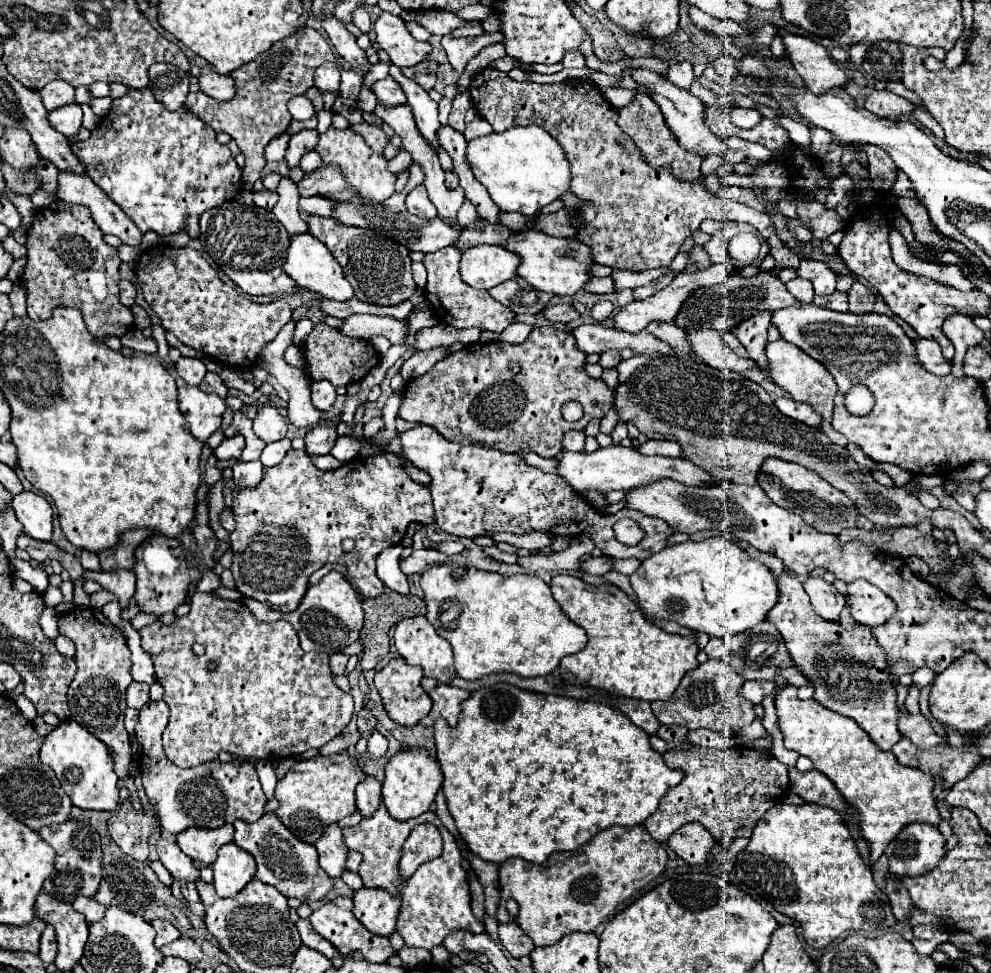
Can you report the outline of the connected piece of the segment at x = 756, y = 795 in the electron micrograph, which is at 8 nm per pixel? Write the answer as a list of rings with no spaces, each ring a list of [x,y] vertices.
[[[682,743],[682,747],[672,747],[662,757],[668,767],[684,771],[684,779],[662,797],[660,807],[644,821],[648,833],[662,845],[666,845],[674,831],[694,821],[702,823],[724,847],[736,837],[750,837],[758,819],[784,799],[790,785],[786,765],[768,751],[750,747],[714,749]]]

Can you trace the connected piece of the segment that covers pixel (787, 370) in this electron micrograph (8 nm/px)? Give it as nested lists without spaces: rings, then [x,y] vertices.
[[[778,339],[778,341],[772,341],[766,345],[766,357],[770,361],[770,367],[768,371],[772,373],[772,381],[786,389],[794,401],[802,401],[802,403],[810,403],[810,407],[814,407],[814,411],[818,411],[818,415],[822,415],[822,431],[830,437],[832,443],[836,445],[842,445],[846,447],[848,445],[848,439],[834,431],[830,419],[832,419],[832,409],[834,409],[834,395],[836,395],[836,383],[834,383],[834,377],[816,361],[812,359],[810,355],[806,355],[800,347],[794,347],[792,343],[786,343],[784,339]]]

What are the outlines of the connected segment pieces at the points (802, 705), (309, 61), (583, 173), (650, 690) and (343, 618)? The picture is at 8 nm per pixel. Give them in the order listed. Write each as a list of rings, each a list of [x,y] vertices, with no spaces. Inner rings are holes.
[[[788,685],[784,691],[780,691],[776,695],[776,713],[778,713],[782,733],[784,733],[784,747],[792,749],[800,755],[806,755],[814,763],[814,769],[824,773],[838,787],[838,791],[844,795],[844,799],[860,811],[862,835],[870,841],[870,861],[872,863],[878,861],[878,857],[884,853],[888,843],[906,825],[916,823],[916,821],[930,823],[934,827],[940,825],[942,817],[936,811],[936,801],[932,797],[932,787],[934,787],[932,775],[924,773],[916,767],[900,765],[892,751],[882,751],[876,743],[872,743],[872,739],[866,735],[866,731],[862,731],[862,727],[858,727],[858,723],[854,723],[850,717],[834,713],[834,711],[822,707],[820,703],[816,703],[814,699],[808,699],[808,701],[798,699],[798,689],[792,685]]]
[[[302,27],[296,35],[278,41],[270,51],[258,55],[250,63],[242,65],[232,73],[236,81],[236,95],[230,101],[216,101],[206,93],[188,93],[186,107],[196,113],[202,121],[206,121],[214,131],[228,133],[240,147],[246,157],[246,169],[242,169],[242,189],[252,191],[256,179],[266,165],[264,147],[270,139],[284,133],[292,121],[290,111],[286,107],[288,99],[300,93],[306,93],[314,87],[314,71],[326,61],[334,61],[334,51],[330,43],[318,31],[310,27]]]
[[[486,67],[478,75],[472,77],[468,87],[470,99],[480,117],[484,117],[494,131],[506,131],[514,125],[540,125],[550,131],[550,135],[562,143],[570,165],[572,165],[572,193],[580,199],[592,201],[590,207],[582,207],[582,219],[586,221],[586,229],[578,233],[578,239],[594,249],[594,261],[600,265],[608,265],[612,269],[656,269],[666,267],[678,255],[680,245],[698,229],[702,219],[716,221],[746,221],[754,225],[764,239],[774,235],[774,221],[766,211],[756,211],[748,205],[742,205],[732,199],[714,197],[704,189],[702,181],[684,183],[670,175],[666,169],[648,167],[644,157],[640,155],[634,141],[616,125],[618,109],[610,105],[610,101],[602,95],[602,91],[588,79],[568,79],[554,85],[536,85],[536,83],[518,83],[508,77],[508,73],[498,71],[494,67]]]
[[[556,575],[552,577],[550,587],[566,617],[580,625],[588,635],[584,651],[560,661],[560,677],[566,683],[604,689],[608,693],[618,693],[620,697],[652,703],[670,699],[682,677],[700,665],[696,659],[700,651],[696,639],[666,633],[650,623],[620,587],[590,585],[574,575]]]
[[[330,571],[318,583],[310,585],[304,599],[300,601],[300,607],[294,613],[282,615],[278,611],[272,611],[264,603],[258,603],[256,599],[246,599],[244,603],[256,615],[258,621],[270,623],[270,621],[286,619],[290,625],[294,625],[294,629],[300,635],[300,645],[304,651],[320,651],[320,653],[328,653],[328,655],[340,653],[340,651],[344,651],[344,647],[352,645],[360,637],[360,629],[364,625],[362,601],[358,599],[352,585],[338,571]]]

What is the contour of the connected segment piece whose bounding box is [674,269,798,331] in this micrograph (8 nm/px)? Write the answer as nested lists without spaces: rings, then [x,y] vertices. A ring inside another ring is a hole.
[[[734,269],[726,283],[714,287],[700,287],[698,291],[692,291],[686,303],[682,303],[674,319],[674,325],[678,325],[680,329],[706,327],[718,331],[732,331],[738,323],[760,311],[776,311],[790,305],[798,305],[798,301],[790,295],[786,285],[782,285],[782,281],[774,273],[760,271],[754,277],[742,277],[740,271]]]

